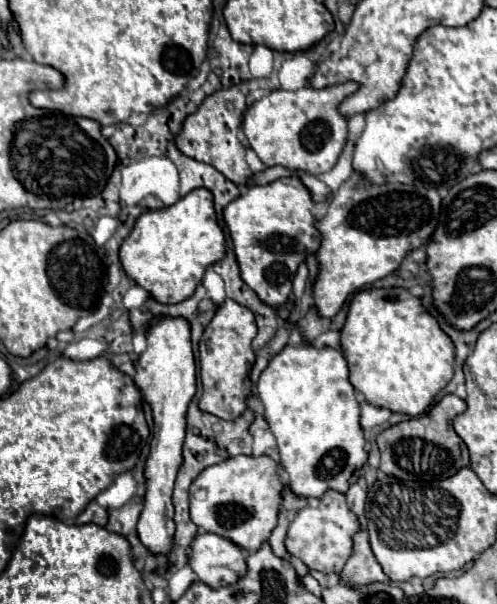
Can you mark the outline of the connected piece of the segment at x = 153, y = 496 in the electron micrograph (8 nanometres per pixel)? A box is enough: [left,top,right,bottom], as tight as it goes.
[133,317,197,555]

